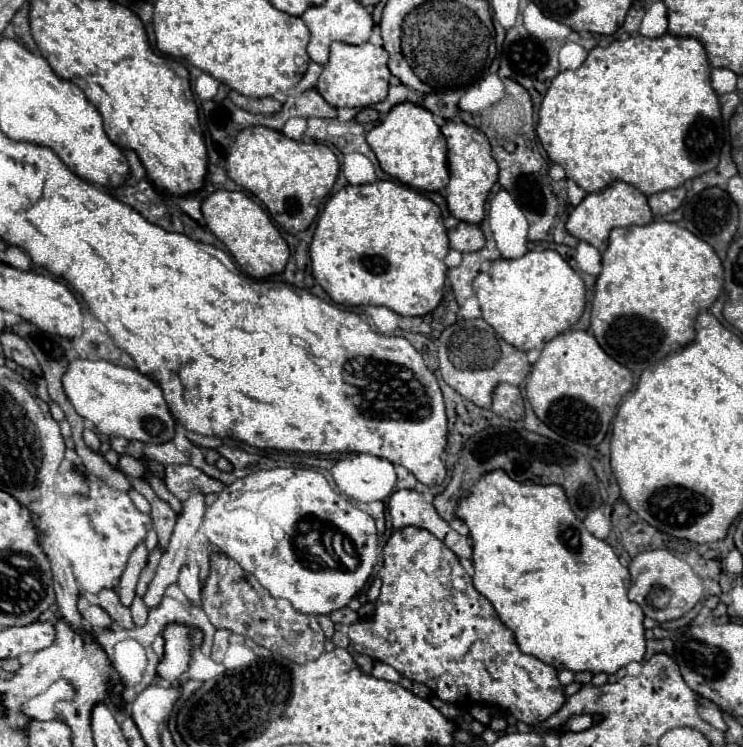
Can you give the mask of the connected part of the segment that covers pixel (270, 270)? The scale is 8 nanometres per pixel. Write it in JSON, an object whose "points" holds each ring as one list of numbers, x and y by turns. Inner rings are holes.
{"points":[[216,191,202,201,202,215,208,229,228,247,242,271,252,279,266,279,270,275,280,275,286,269,290,249,282,239,280,231,274,227,262,205,250,199,242,191]]}

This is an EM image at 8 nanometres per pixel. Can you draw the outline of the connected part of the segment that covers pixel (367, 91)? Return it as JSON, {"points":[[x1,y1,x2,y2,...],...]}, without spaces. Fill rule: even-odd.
{"points":[[332,43,330,61,324,67,318,79,318,93,322,93,324,101,334,107,370,107,386,99,388,95,388,53,382,47,372,43,348,45,348,43]]}

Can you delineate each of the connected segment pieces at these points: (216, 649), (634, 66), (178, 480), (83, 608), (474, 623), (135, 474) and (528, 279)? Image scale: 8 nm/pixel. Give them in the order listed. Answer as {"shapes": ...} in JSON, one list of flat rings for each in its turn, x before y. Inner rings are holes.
{"shapes":[[[226,629,216,631,214,647,212,647,212,655,210,655,212,661,216,661,216,663,224,661,224,655,226,655,226,649,228,649,228,637,230,637,230,631,226,631]],[[670,33,658,37,658,39,648,39,642,35,636,37,628,37,628,39,618,39,614,43,610,43,608,47,594,47,586,61,576,69,576,71,560,71,558,77,554,77,548,93,544,96,542,107,539,110,538,139,542,144,548,159,551,163,558,163,566,169,566,177,572,179,574,183,578,183,586,193,594,193,605,189,612,181,624,181,634,185,636,189,640,189,646,195,652,193,660,193,666,189,676,189,684,185,684,181,694,179,696,175,702,175,706,171,712,171,718,165,718,155,720,155,720,147,722,147,722,117,720,117,720,103,718,103,718,95,714,93,712,85,710,85,710,63,706,57,704,47,700,45,700,41,692,39,692,37,674,37]],[[166,465,164,483,180,501,186,501,186,497,190,497,194,489,198,489,202,495,208,495,208,493,218,495,224,489,220,481,206,477,200,469,192,465]],[[80,595,80,599,78,599,78,611,82,613,82,619,86,621,86,625,90,625,94,629,106,629,112,623,108,613,102,611,98,605,88,603,88,599,84,595]],[[406,527,394,531,384,547,384,567,378,573,382,591,374,619,350,625,352,649,392,665,402,677,430,687,442,701,460,703,468,697,468,701,498,705,526,725,548,719,566,699,556,669,520,653,512,631,500,619,496,621,492,603,480,593,452,591,454,561,456,555,426,529],[430,589,434,617,428,617],[454,685,462,691,454,691]],[[128,455,120,457,120,469,130,479,140,479,144,475,144,471,146,471,146,467,142,465,142,461,136,461,136,459,128,457]],[[550,249,548,251,528,251,520,259,496,259,488,271,478,273,478,277,474,279,474,293,480,301,484,321,488,325,492,325,494,331,506,343,510,343,522,351,530,351,530,349,542,351,548,341,552,341,556,335,560,335,572,327,572,323,570,323,572,319,574,319,574,325,578,323,578,319,584,313,584,305,586,305,584,281,560,257,560,253,550,251]]]}

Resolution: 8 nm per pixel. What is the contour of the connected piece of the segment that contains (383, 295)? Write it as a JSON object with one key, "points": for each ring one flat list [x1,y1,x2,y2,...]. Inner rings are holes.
{"points":[[396,181,346,185,328,199,316,223,316,233,310,245,314,279,338,305,384,305,402,317,426,315,438,307,444,295,444,281,448,271,444,257,450,245,448,231,442,222,436,203]]}

